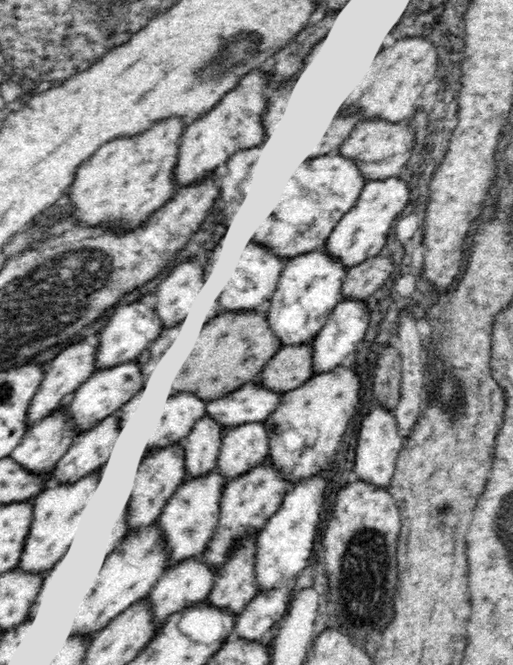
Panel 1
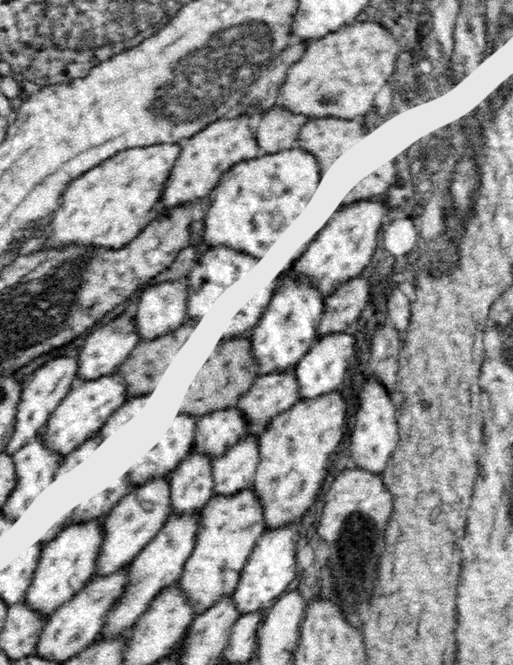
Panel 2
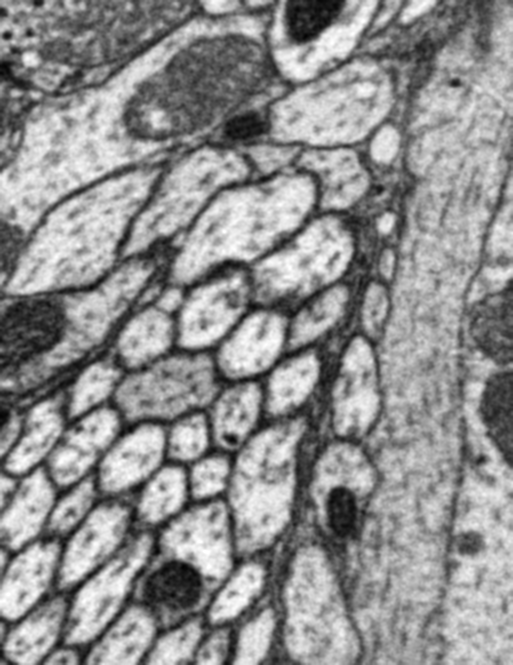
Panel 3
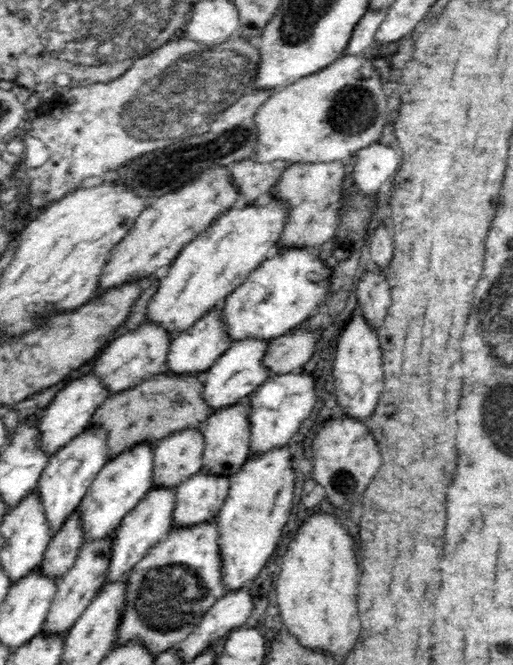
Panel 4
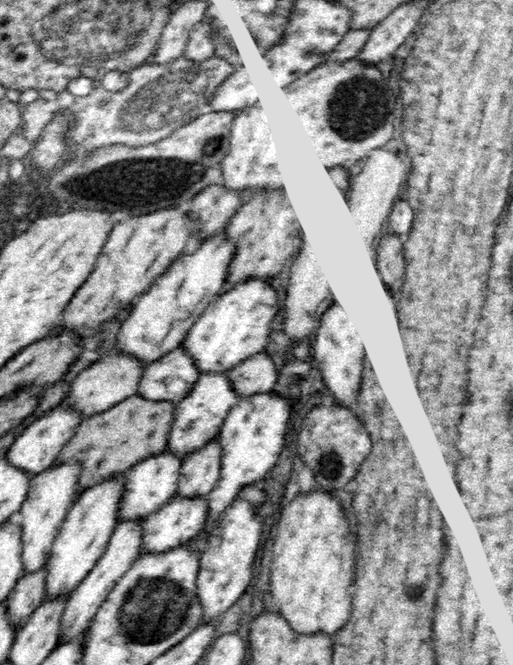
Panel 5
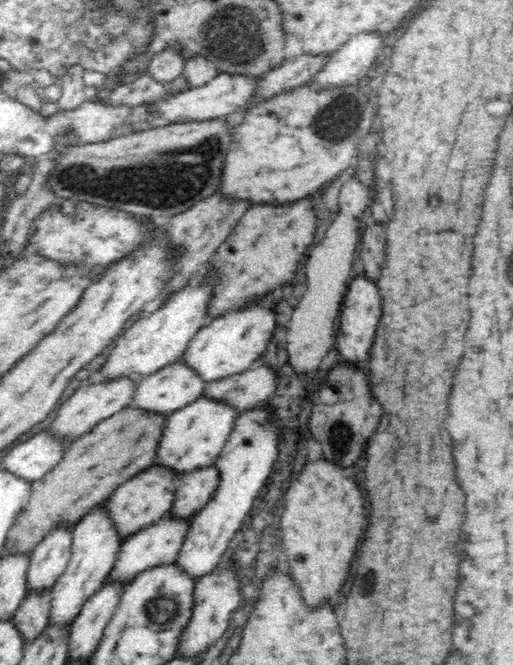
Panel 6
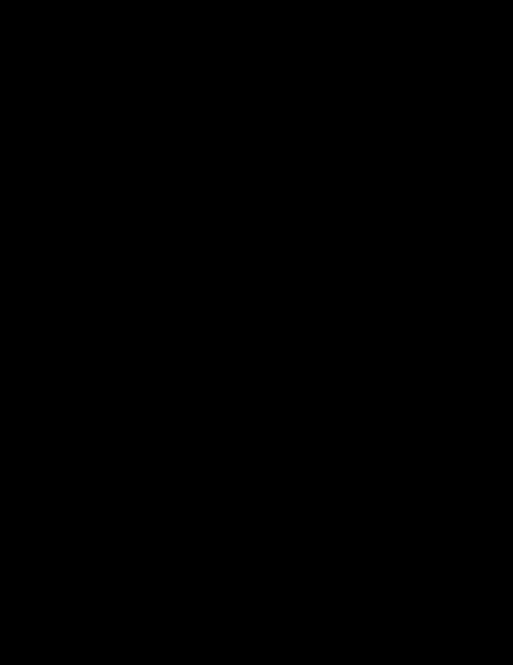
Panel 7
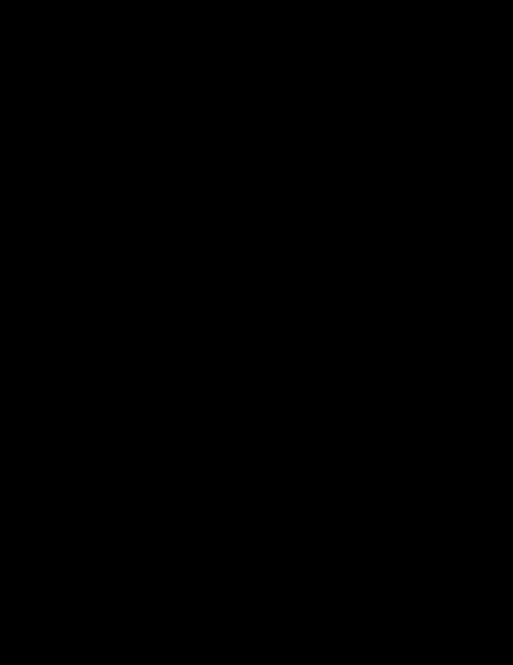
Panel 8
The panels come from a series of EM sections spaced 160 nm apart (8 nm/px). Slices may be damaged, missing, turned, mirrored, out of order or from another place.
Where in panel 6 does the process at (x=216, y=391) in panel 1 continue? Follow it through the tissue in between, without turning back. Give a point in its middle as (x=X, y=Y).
(x=123, y=445)

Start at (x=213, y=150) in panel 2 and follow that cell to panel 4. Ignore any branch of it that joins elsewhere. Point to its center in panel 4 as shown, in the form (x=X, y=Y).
(x=173, y=220)

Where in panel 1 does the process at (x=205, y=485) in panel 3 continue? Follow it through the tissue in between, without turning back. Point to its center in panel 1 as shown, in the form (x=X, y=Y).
(x=244, y=448)

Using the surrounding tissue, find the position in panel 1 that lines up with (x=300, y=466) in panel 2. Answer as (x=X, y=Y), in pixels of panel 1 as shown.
(x=303, y=462)

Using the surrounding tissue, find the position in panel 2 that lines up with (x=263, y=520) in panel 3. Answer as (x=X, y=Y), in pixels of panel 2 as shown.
(x=278, y=528)

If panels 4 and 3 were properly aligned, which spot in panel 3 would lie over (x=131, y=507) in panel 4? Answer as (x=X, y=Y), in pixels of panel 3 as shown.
(x=129, y=504)

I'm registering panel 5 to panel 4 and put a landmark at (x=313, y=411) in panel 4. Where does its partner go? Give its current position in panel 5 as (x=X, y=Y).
(x=302, y=416)

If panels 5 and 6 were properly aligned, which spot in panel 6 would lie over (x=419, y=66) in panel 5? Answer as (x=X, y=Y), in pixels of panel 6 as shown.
(x=407, y=72)

